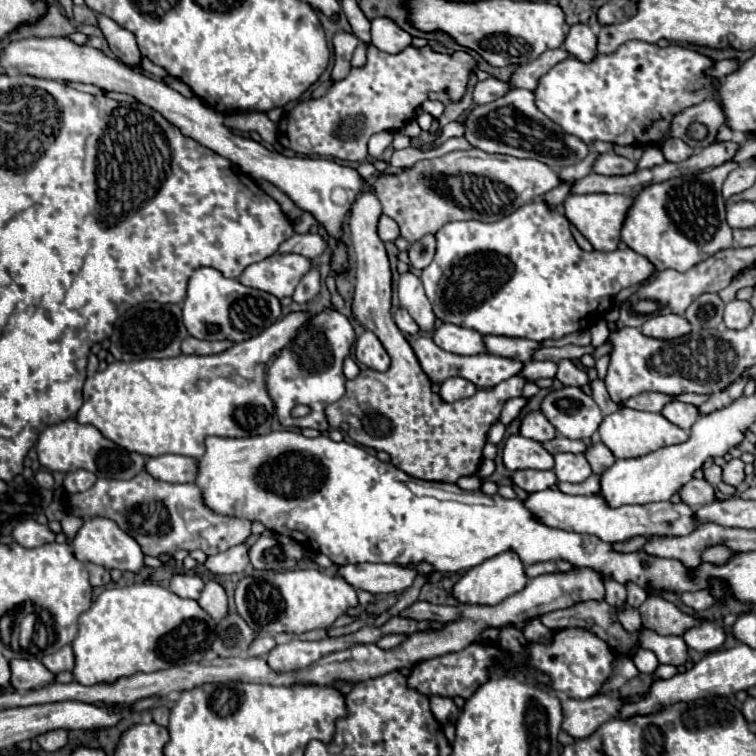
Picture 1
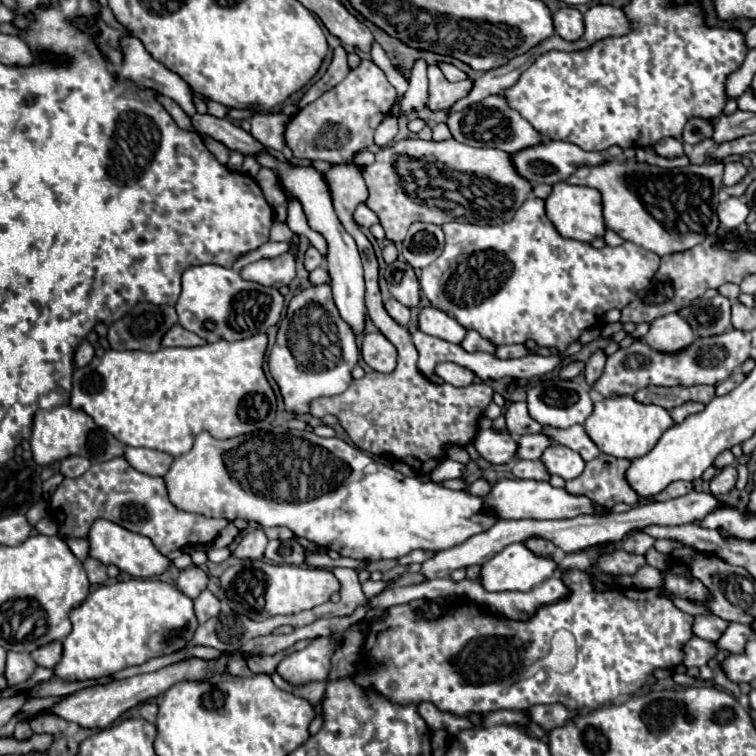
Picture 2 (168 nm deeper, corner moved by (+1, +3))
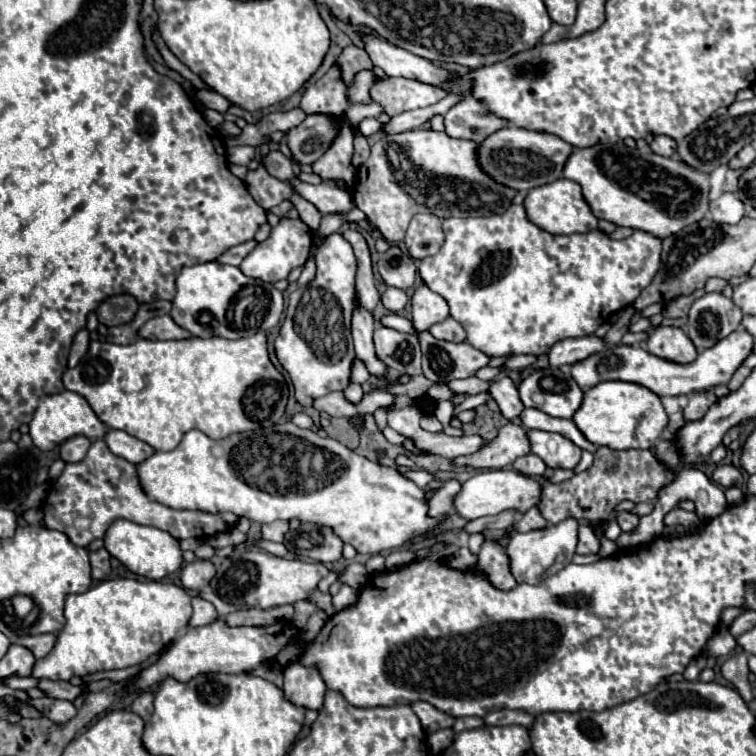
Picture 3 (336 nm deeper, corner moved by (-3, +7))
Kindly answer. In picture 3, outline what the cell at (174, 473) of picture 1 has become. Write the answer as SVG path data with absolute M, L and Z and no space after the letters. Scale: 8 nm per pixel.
M111 429L105 435L105 443L109 445L109 449L115 455L127 459L133 465L143 463L145 459L149 459L155 453L155 449L151 445L147 445L145 441L139 441L137 437L131 437L129 433L119 431L119 429Z

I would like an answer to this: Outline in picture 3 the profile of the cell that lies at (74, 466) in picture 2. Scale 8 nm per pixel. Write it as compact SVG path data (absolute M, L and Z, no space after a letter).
M71 437L61 445L61 459L65 463L79 463L85 459L91 441L87 437Z

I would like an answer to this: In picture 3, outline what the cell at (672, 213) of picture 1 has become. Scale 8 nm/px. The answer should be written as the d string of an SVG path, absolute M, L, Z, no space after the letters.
M615 143L575 149L565 163L563 177L577 181L583 187L585 199L597 219L611 221L619 227L631 227L657 239L665 239L699 223L709 211L711 175L681 159L655 155L647 147L639 151Z

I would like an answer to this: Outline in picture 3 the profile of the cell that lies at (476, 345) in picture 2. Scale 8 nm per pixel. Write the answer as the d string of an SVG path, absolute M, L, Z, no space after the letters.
M447 317L441 325L433 325L433 329L429 329L429 333L437 339L451 341L451 343L463 343L467 339L463 325L459 321L455 321L453 317Z

